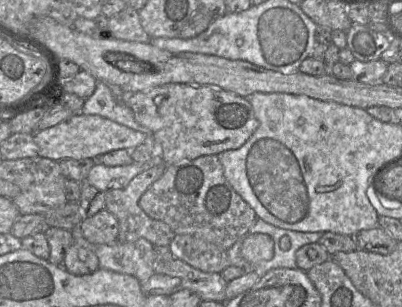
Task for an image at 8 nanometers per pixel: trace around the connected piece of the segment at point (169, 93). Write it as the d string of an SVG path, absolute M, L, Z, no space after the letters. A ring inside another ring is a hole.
M169 83L127 94L127 104L135 120L149 128L160 142L166 165L238 149L259 127L247 98L211 86Z

